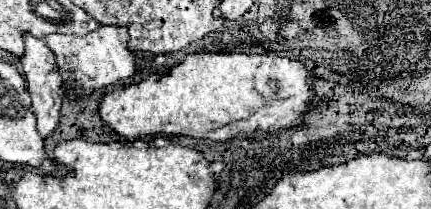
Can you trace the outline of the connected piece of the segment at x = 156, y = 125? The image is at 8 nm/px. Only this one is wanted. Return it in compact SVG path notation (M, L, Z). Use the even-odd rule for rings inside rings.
M187 53L185 59L181 63L177 63L175 67L171 67L169 73L165 75L149 75L147 79L139 81L139 83L133 83L133 85L121 85L119 89L113 89L109 93L103 95L101 103L99 103L99 117L105 125L109 125L117 135L123 135L127 139L141 139L145 135L157 135L157 133L165 133L165 135L187 135L187 137L197 137L197 139L213 139L213 133L225 125L233 125L233 121L241 121L241 119L247 119L245 123L245 131L247 133L253 133L255 129L261 129L261 131L279 131L279 129L287 129L287 127L293 127L293 125L299 125L301 121L301 115L303 111L307 109L307 105L311 103L313 99L313 91L311 91L311 85L307 83L307 69L303 67L303 63L299 61L293 61L293 59L287 59L287 57L275 57L275 55L247 55L247 53Z

